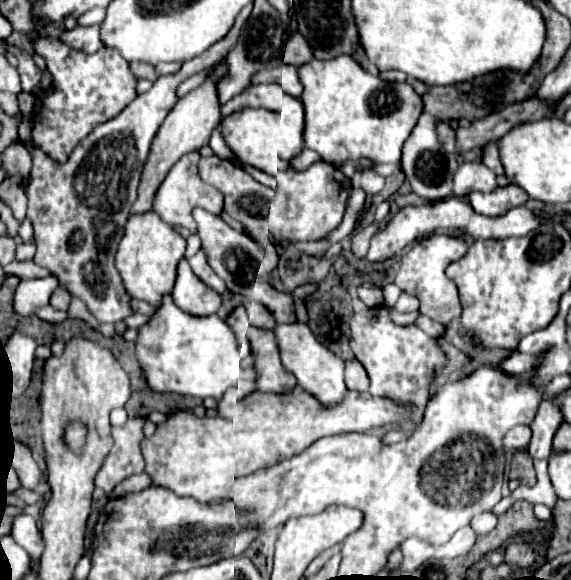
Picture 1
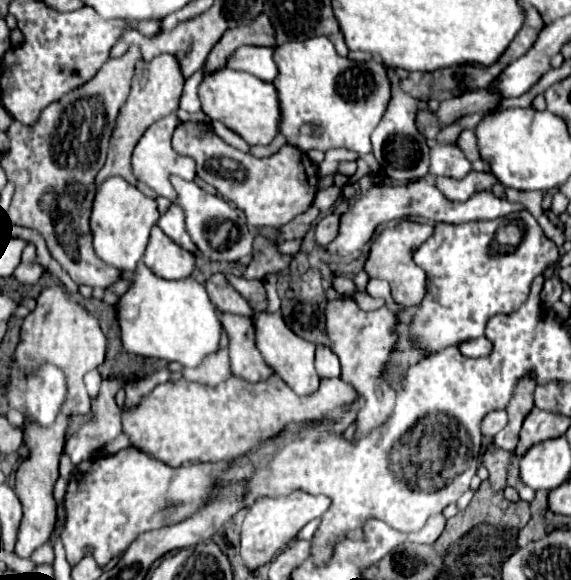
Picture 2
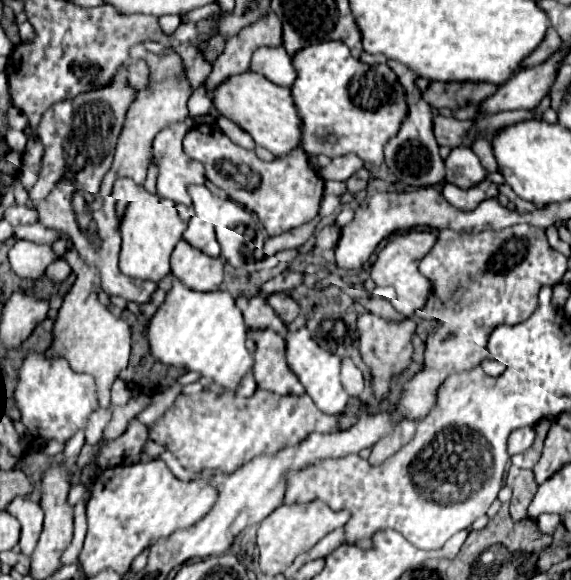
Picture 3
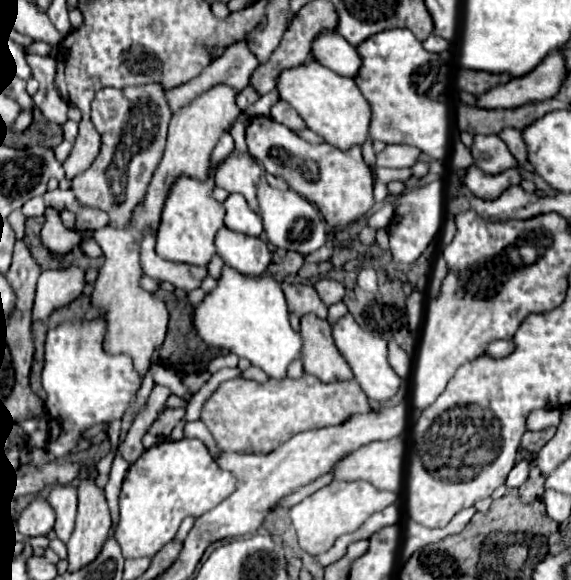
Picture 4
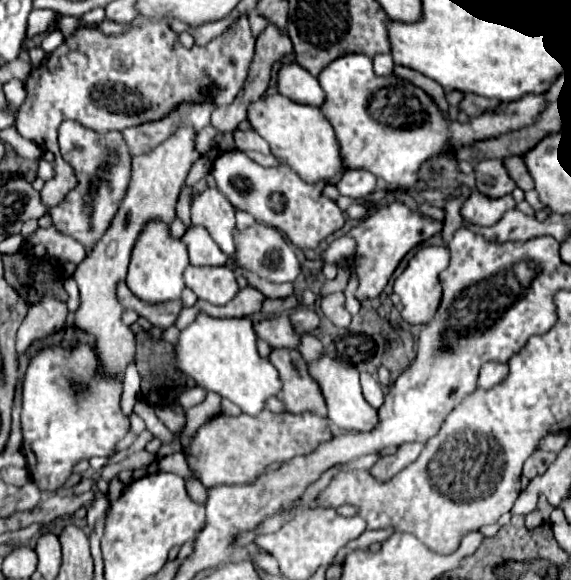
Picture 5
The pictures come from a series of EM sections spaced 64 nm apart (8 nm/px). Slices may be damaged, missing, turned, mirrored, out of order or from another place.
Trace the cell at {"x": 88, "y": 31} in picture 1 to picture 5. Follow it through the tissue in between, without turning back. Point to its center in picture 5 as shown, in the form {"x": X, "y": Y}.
{"x": 122, "y": 11}

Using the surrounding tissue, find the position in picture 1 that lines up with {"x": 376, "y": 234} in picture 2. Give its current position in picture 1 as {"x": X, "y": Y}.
{"x": 407, "y": 251}

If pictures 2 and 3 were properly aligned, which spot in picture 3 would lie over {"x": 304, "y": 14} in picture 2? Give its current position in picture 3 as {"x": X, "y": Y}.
{"x": 318, "y": 18}

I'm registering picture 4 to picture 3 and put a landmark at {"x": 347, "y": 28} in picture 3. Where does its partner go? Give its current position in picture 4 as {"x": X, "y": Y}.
{"x": 410, "y": 16}

